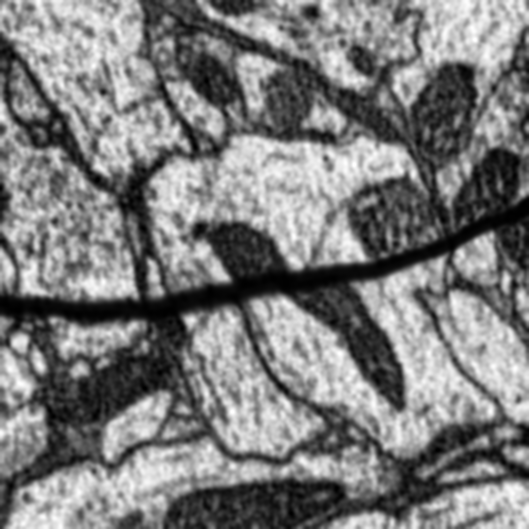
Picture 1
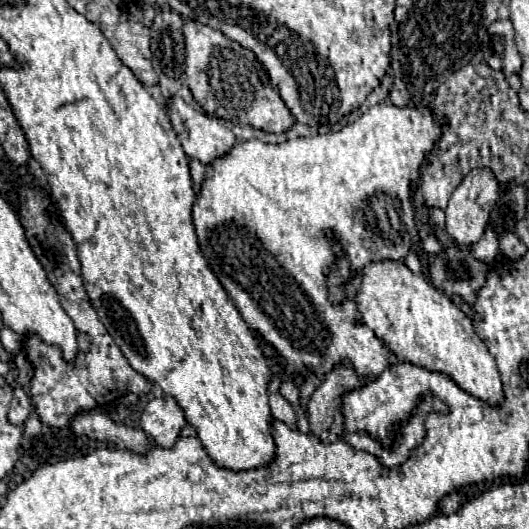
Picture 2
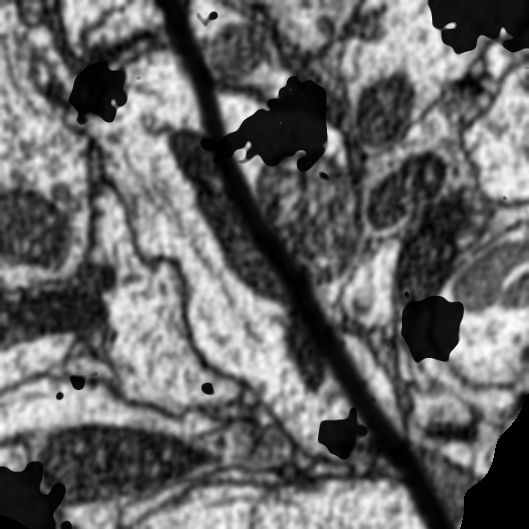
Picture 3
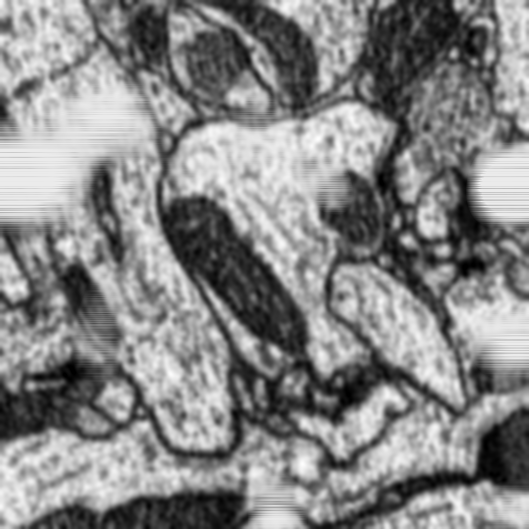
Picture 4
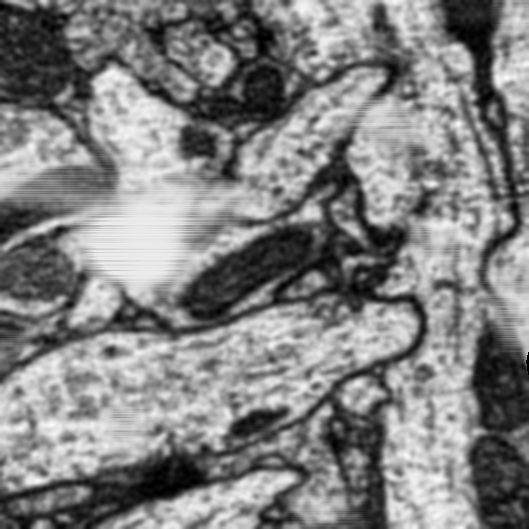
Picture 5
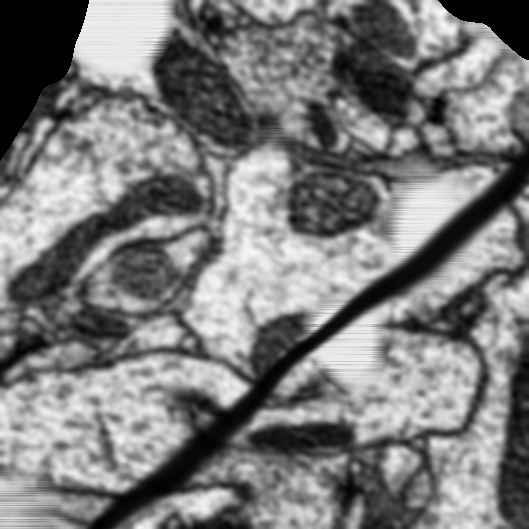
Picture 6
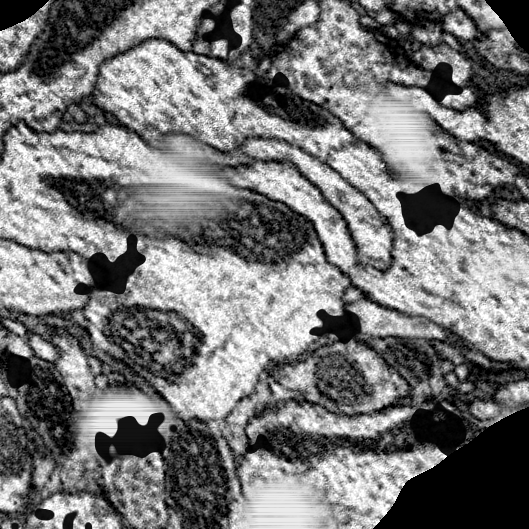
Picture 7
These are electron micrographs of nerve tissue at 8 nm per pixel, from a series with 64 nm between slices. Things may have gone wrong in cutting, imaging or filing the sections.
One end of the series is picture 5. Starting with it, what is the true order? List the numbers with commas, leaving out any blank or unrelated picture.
5, 2, 4, 6, 7, 1, 3

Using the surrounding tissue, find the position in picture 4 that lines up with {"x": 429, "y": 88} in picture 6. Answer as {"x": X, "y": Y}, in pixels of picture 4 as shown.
{"x": 491, "y": 259}

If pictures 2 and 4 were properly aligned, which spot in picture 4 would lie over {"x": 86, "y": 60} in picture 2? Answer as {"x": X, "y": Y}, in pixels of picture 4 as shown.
{"x": 67, "y": 32}

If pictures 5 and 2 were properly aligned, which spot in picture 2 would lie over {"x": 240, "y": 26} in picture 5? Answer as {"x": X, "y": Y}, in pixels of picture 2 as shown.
{"x": 509, "y": 235}

